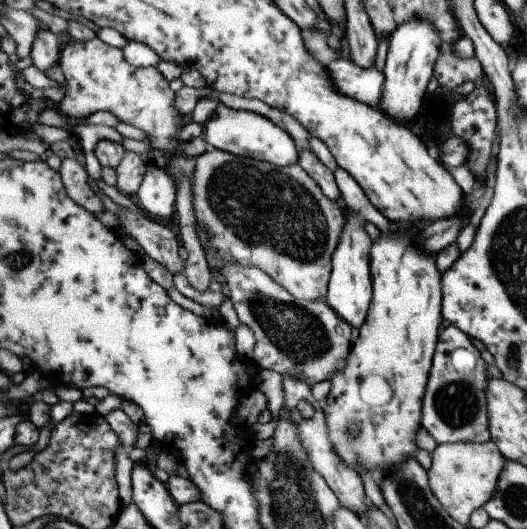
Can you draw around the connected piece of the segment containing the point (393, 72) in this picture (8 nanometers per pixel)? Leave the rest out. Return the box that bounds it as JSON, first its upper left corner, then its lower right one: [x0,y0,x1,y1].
[381,18,443,120]

